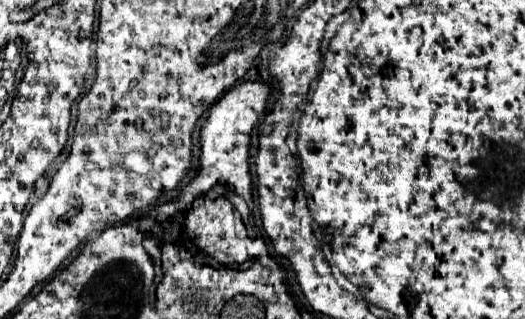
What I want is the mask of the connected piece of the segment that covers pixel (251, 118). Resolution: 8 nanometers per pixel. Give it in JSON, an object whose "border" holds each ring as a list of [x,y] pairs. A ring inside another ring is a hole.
{"border":[[[240,83],[224,93],[224,97],[212,105],[210,115],[206,117],[202,129],[200,129],[200,167],[198,175],[184,187],[184,189],[200,189],[206,193],[206,189],[212,189],[216,183],[226,185],[236,195],[242,195],[244,199],[252,197],[252,179],[248,171],[248,151],[250,151],[250,133],[258,121],[258,117],[264,113],[264,105],[268,99],[268,85],[264,83]]]}

